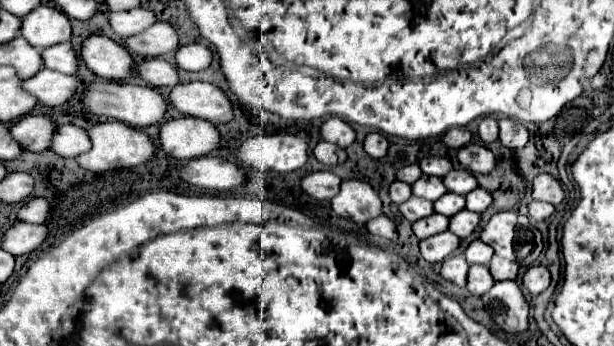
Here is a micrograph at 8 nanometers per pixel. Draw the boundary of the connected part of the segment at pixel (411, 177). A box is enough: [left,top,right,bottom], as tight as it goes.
[397,163,423,183]

